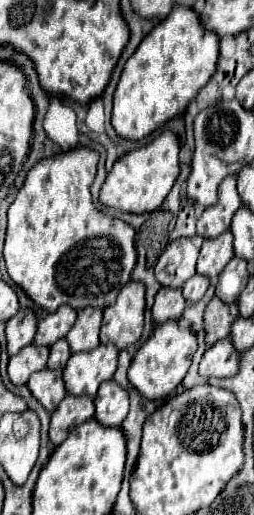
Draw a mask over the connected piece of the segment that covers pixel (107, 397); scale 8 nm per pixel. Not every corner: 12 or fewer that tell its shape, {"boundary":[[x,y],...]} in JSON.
{"boundary":[[114,380],[102,382],[94,418],[120,426],[128,414],[128,394]]}

